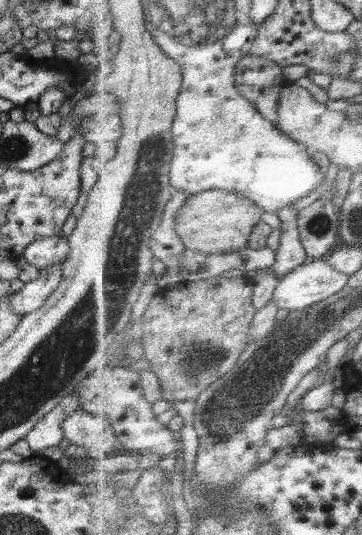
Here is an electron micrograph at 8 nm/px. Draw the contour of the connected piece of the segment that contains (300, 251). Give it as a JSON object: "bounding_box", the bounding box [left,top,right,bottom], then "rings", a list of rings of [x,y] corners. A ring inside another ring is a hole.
{"bounding_box":[259,208,312,278],"rings":[[[284,208],[277,213],[282,220],[283,237],[281,247],[277,250],[278,260],[269,269],[259,272],[268,272],[282,278],[292,274],[296,268],[308,264],[312,257],[308,254],[302,240],[300,230],[300,210],[294,208]]]}

